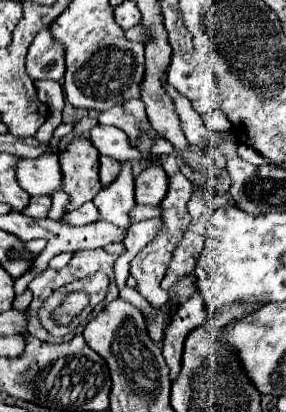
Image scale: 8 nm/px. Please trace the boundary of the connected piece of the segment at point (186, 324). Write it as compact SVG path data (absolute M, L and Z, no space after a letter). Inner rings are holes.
M195 290L195 294L181 304L173 314L165 328L165 340L163 340L163 356L169 366L171 380L177 380L181 370L181 354L183 354L183 342L187 334L203 324L209 316L205 314L205 304L201 300L201 292Z

